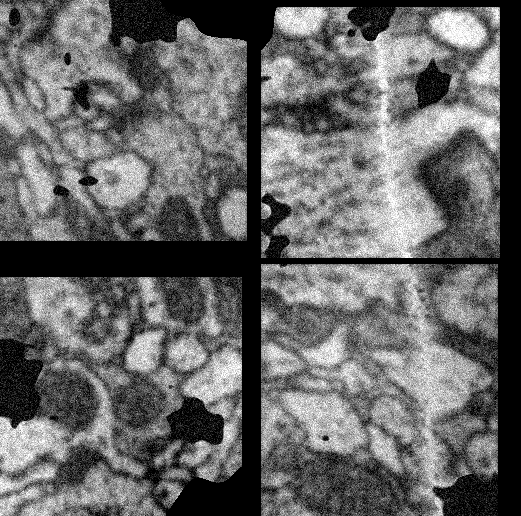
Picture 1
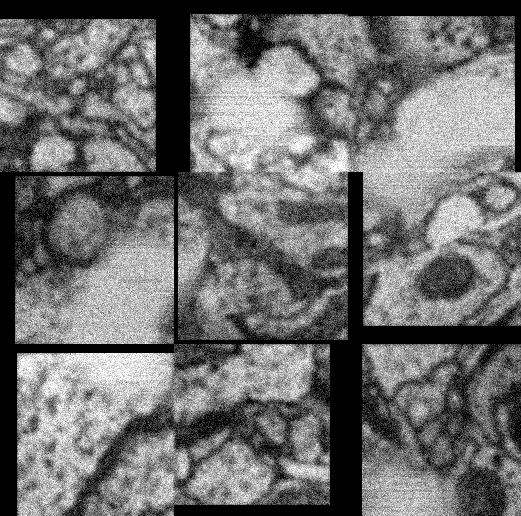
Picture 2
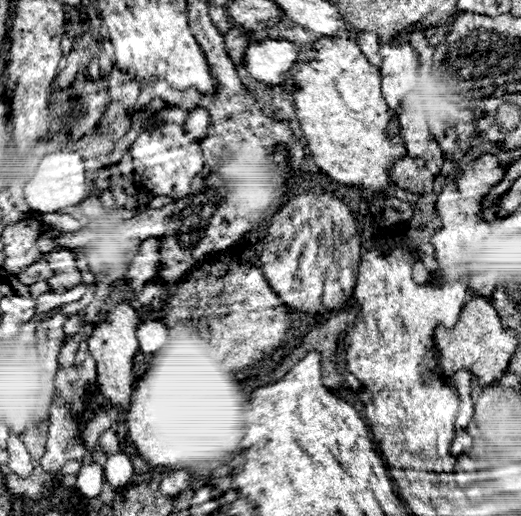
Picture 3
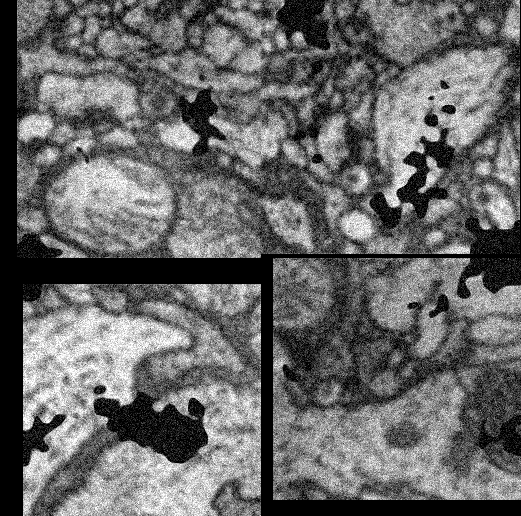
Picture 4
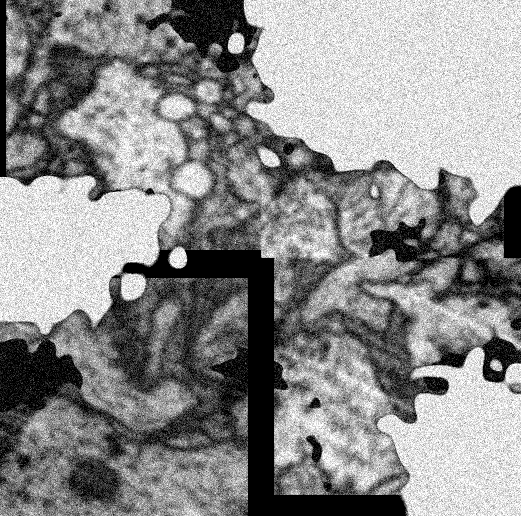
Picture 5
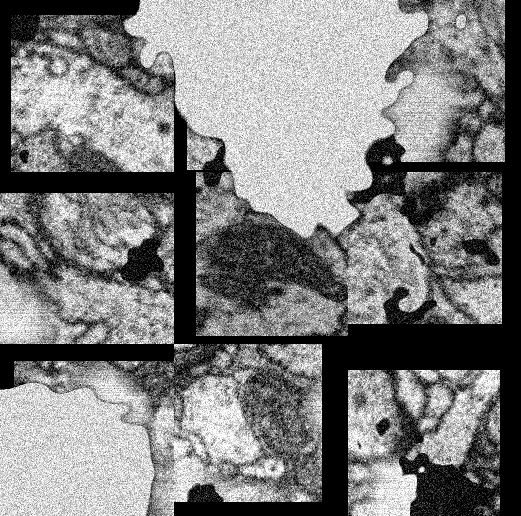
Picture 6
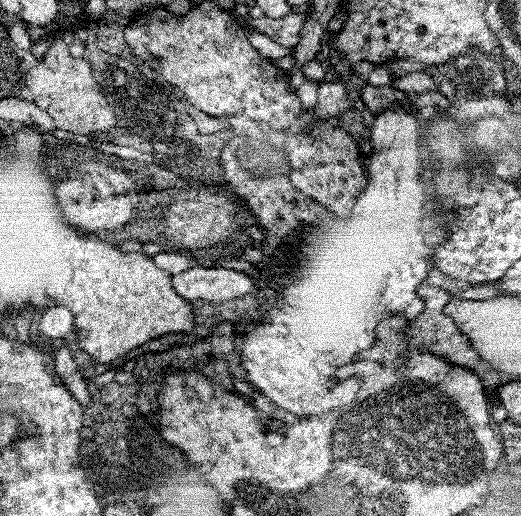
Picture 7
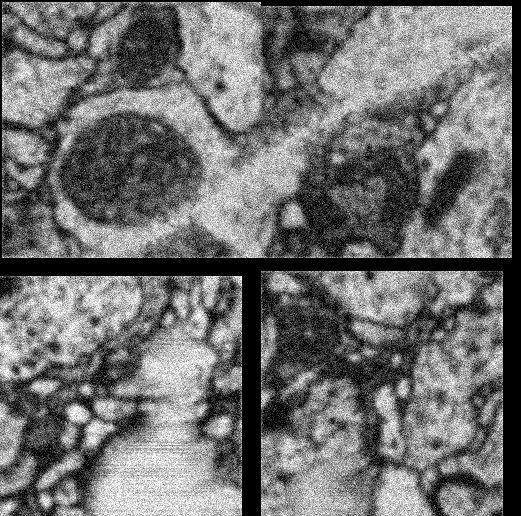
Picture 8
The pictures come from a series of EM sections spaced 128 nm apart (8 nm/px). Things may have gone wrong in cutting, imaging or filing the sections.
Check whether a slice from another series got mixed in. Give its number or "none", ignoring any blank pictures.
none

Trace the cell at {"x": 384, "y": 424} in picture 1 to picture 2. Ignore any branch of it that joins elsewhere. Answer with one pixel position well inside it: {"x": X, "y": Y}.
{"x": 269, "y": 423}

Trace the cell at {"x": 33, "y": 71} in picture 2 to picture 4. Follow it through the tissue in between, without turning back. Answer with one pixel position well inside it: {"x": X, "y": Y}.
{"x": 114, "y": 45}

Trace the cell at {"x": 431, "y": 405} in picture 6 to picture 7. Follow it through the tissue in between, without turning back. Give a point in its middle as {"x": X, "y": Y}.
{"x": 285, "y": 31}

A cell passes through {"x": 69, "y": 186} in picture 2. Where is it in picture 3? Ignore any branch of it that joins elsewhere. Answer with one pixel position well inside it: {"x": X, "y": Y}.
{"x": 114, "y": 347}

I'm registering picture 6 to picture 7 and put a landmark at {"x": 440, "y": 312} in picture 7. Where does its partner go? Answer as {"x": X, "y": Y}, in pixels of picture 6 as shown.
{"x": 438, "y": 296}

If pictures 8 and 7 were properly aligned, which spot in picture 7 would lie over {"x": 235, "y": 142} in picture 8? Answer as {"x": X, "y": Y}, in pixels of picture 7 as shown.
{"x": 291, "y": 411}

